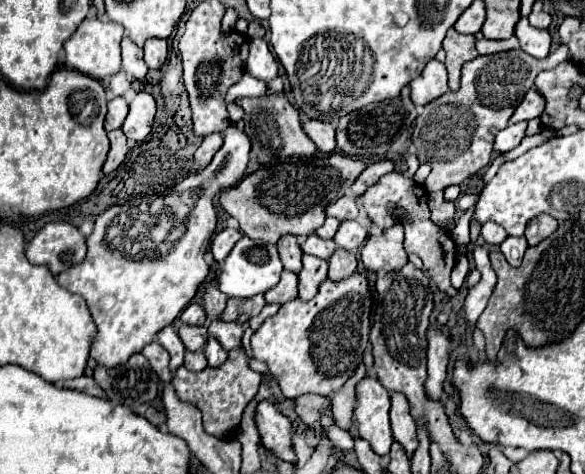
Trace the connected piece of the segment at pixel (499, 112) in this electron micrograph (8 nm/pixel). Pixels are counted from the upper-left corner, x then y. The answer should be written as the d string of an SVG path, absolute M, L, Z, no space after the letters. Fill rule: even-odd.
M559 44L547 58L537 60L523 50L499 52L491 56L477 56L463 64L461 88L457 92L445 92L429 102L417 116L411 142L417 148L417 156L431 164L425 190L437 192L451 184L461 184L477 170L485 168L491 160L493 140L507 126L513 110L523 100L525 92L533 86L535 76L541 70L555 68L567 60L567 46ZM473 132L473 138L471 138Z

